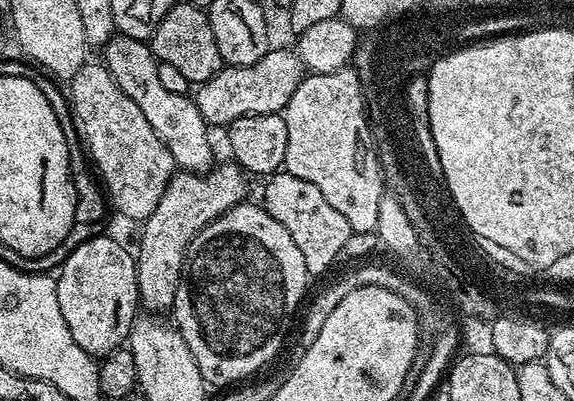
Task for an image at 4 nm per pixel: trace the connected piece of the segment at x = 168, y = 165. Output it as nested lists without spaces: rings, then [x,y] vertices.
[[[84,64],[78,71],[78,75],[72,77],[66,89],[66,96],[68,108],[72,110],[72,122],[76,128],[76,134],[80,136],[81,146],[86,150],[102,182],[103,192],[111,208],[113,205],[122,216],[129,217],[137,223],[147,221],[154,207],[158,207],[158,199],[162,199],[172,174],[177,172],[176,160],[170,155],[166,143],[155,133],[153,127],[146,121],[145,115],[142,115],[141,108],[133,99],[130,99],[129,95],[126,95],[125,91],[122,91],[103,64]]]

